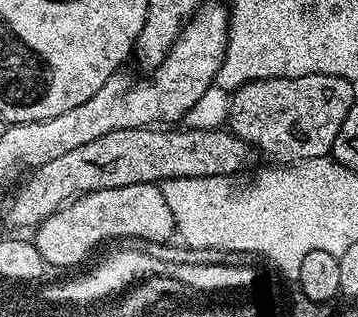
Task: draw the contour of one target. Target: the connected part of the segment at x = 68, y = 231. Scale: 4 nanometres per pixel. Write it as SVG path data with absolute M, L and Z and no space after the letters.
M142 181L129 187L109 187L86 193L84 197L77 197L53 215L46 217L34 233L35 245L41 251L43 260L48 266L56 265L59 269L71 269L74 265L81 264L102 241L119 241L122 237L140 237L145 241L143 243L167 243L167 240L175 233L175 220L173 211L169 211L169 203L165 203L162 188L158 184Z

